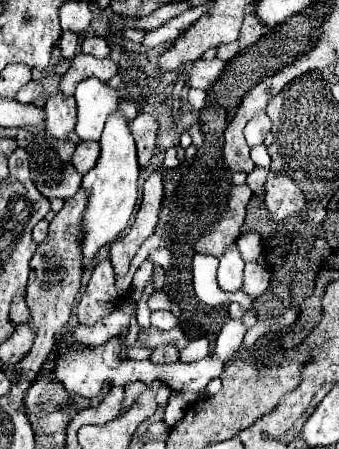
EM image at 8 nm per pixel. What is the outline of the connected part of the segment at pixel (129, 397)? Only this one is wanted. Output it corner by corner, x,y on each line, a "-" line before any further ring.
136,381
136,383
128,383
128,385
124,387
124,407
122,407
120,415
122,415
124,411
128,411
128,407
136,401
136,397
138,397
144,389
146,389
146,385
140,383
140,381

